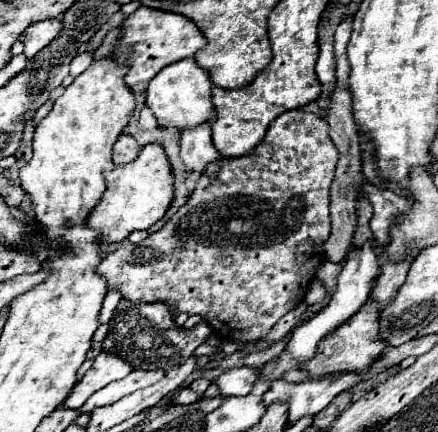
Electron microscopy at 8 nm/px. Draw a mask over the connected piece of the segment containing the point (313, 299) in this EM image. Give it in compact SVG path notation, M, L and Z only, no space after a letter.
M315 280L315 282L311 284L307 296L305 296L305 302L307 302L307 304L317 304L317 302L321 302L325 296L327 296L327 290L323 288L323 284L321 284L319 280Z

